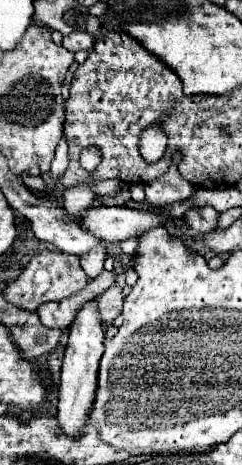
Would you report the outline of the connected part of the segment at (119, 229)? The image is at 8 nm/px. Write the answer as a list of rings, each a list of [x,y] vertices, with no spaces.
[[[104,205],[92,207],[80,217],[80,225],[84,225],[84,229],[108,243],[118,243],[136,237],[152,227],[162,227],[164,223],[174,223],[174,219],[150,211]]]

